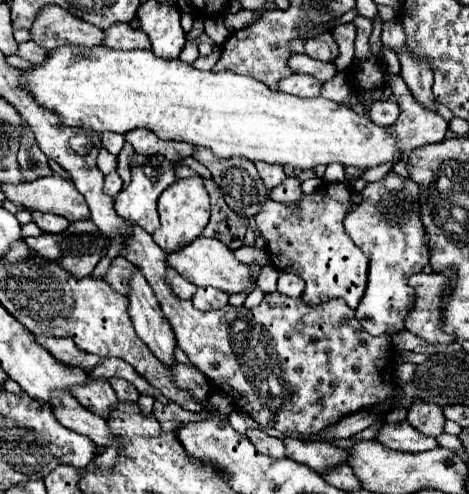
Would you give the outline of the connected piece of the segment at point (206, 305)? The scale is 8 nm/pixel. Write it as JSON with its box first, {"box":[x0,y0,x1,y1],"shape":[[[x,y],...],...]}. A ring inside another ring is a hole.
{"box":[191,286,229,310],"shape":[[[201,286],[197,288],[191,302],[197,310],[215,310],[215,308],[223,308],[229,302],[229,294],[211,286]]]}

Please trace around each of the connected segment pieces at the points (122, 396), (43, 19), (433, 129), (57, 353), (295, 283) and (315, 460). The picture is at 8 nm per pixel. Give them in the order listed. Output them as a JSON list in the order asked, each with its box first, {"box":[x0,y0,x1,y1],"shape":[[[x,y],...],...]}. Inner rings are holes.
[{"box":[107,378,139,402],"shape":[[[113,378],[113,380],[107,380],[111,384],[111,388],[117,392],[117,398],[119,402],[137,402],[139,398],[139,392],[137,388],[127,382],[127,380],[121,380],[121,378]]]},{"box":[31,4,103,48],"shape":[[[57,4],[43,6],[33,24],[31,24],[31,38],[35,44],[43,48],[57,48],[57,44],[77,44],[77,46],[101,46],[103,30],[75,18],[65,8]]]},{"box":[389,74,449,152],"shape":[[[389,74],[389,86],[395,94],[399,94],[401,114],[393,128],[397,136],[401,136],[401,144],[405,144],[405,152],[411,152],[417,146],[441,142],[449,130],[449,124],[435,110],[427,110],[417,104],[417,100],[407,92],[401,76]]]},{"box":[33,336,101,372],"shape":[[[33,336],[33,338],[55,360],[59,360],[61,364],[71,366],[71,368],[81,368],[81,370],[89,372],[89,368],[93,368],[93,364],[97,364],[97,360],[101,360],[99,356],[81,352],[69,338],[53,338],[53,336]]]},{"box":[277,272,305,300],"shape":[[[281,272],[281,274],[279,274],[277,292],[281,292],[283,296],[289,296],[289,298],[297,300],[297,298],[301,298],[303,288],[305,288],[305,284],[303,284],[303,280],[301,280],[299,276],[287,274],[287,272]]]},{"box":[285,440,349,472],"shape":[[[285,440],[287,452],[291,460],[301,462],[309,466],[315,472],[325,472],[331,470],[339,464],[345,464],[349,460],[349,452],[333,446],[329,442],[301,442],[301,440]]]}]

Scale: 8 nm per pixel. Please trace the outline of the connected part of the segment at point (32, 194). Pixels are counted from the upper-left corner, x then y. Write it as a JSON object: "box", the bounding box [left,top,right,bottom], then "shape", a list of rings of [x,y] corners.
{"box":[1,174,89,222],"shape":[[[57,174],[37,178],[33,182],[1,184],[1,192],[17,206],[39,212],[53,212],[65,216],[69,222],[89,218],[85,198],[73,188],[73,184]]]}

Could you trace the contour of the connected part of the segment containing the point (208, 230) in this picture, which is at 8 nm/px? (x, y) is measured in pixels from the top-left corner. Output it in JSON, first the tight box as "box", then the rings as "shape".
{"box":[203,180,245,250],"shape":[[[205,180],[205,188],[211,196],[211,220],[205,226],[203,236],[217,238],[231,250],[241,248],[245,236],[245,222],[225,204],[223,194],[213,180]]]}

